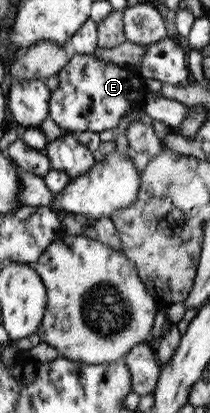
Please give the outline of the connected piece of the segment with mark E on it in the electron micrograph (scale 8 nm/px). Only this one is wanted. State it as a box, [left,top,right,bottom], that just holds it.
[47,53,146,135]

